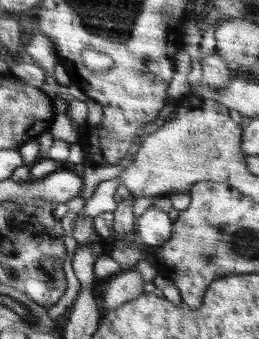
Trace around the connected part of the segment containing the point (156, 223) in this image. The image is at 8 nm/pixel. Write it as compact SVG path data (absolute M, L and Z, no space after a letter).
M153 205L137 218L135 235L140 237L148 247L164 245L172 236L170 215Z

